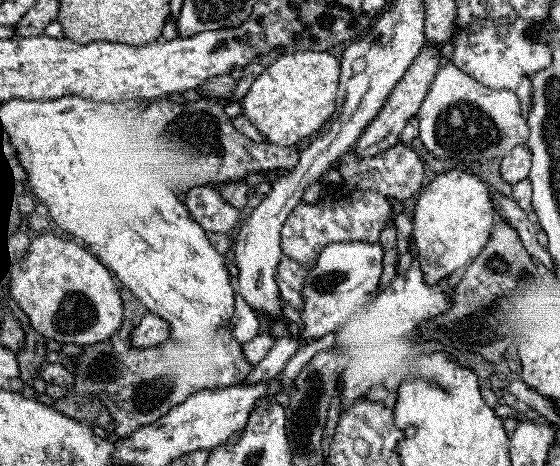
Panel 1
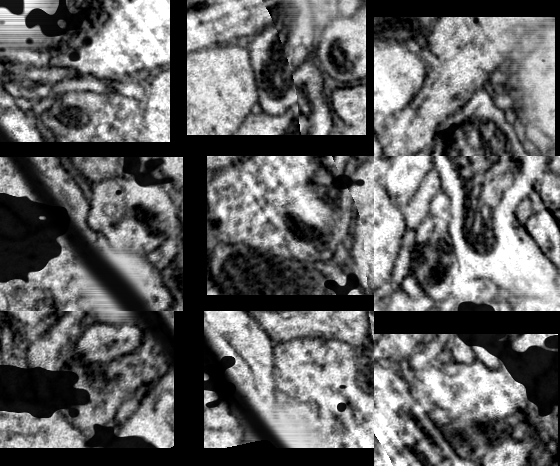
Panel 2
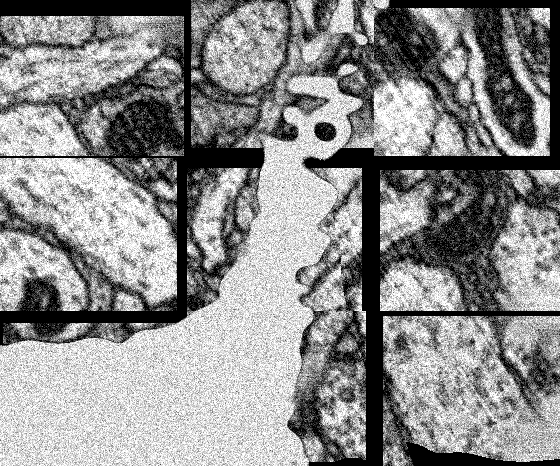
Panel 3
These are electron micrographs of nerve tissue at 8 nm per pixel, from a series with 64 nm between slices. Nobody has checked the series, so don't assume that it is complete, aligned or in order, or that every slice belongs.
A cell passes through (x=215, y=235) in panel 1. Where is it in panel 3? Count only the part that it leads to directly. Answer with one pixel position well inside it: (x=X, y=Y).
(x=171, y=211)

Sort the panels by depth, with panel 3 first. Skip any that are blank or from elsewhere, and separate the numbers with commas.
3, 1, 2

